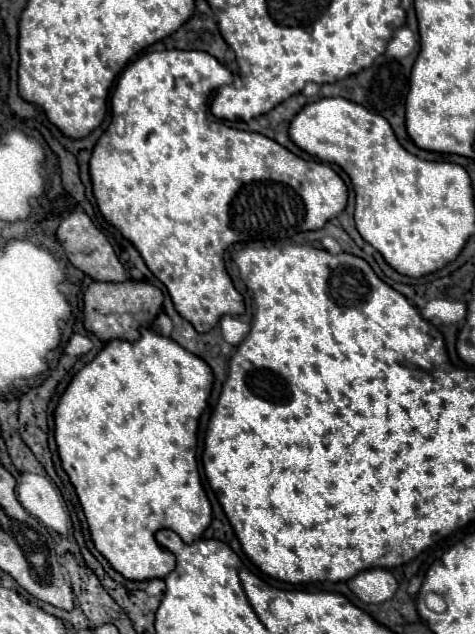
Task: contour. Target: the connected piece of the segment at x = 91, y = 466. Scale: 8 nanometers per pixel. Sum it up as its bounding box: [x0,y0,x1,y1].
[54,329,212,581]

